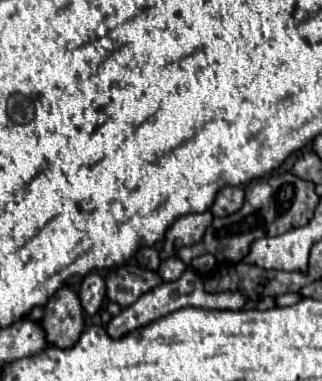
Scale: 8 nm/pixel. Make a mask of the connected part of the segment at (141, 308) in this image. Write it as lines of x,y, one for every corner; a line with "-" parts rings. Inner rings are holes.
186,270
178,280
174,282
164,282
160,286
156,286
154,290
142,294
130,308
124,308
118,316
114,316
108,324
108,334
112,338
118,338
122,334
128,334
136,328
142,328
146,324
150,324
152,320
158,320
170,312
176,312
178,308
188,308
188,306
194,306
194,308
218,308
218,310
240,310
242,306
246,304
246,296
236,290
236,292
224,292
224,294
210,294
204,290
204,284
198,276
198,272
194,270

